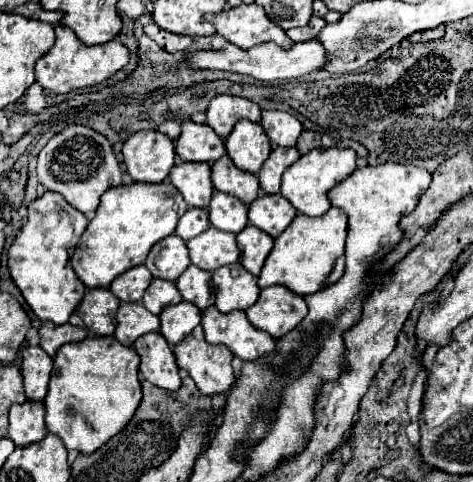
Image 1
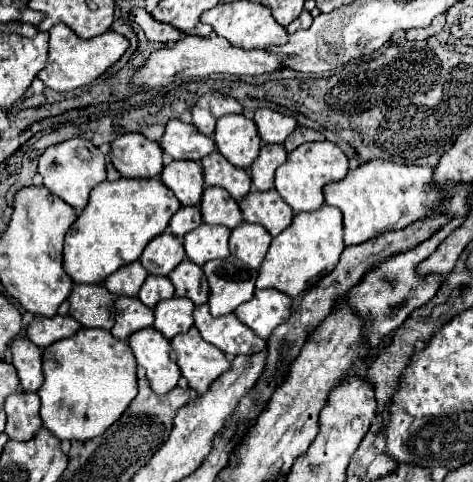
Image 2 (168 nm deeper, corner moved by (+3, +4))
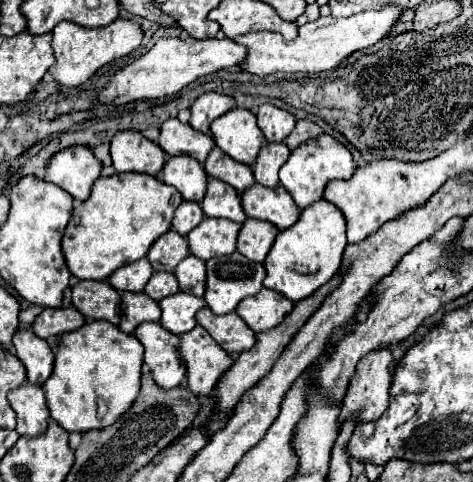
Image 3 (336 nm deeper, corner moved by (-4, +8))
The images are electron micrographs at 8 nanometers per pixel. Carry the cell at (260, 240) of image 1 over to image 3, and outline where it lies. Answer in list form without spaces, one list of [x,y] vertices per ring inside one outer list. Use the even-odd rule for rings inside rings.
[[[246,218],[238,234],[238,252],[248,256],[250,260],[264,262],[264,258],[268,256],[276,240],[276,234],[278,234],[278,228],[274,224],[268,224],[256,218]]]

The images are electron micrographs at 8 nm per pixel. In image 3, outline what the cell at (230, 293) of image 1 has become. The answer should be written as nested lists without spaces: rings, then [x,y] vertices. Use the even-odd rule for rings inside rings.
[[[240,252],[220,256],[220,258],[212,258],[212,260],[206,262],[206,268],[208,268],[208,280],[206,280],[204,300],[214,314],[234,312],[234,308],[240,304],[240,300],[244,300],[248,296],[254,296],[262,290],[262,280],[266,276],[264,264],[252,262],[246,256],[242,256]]]

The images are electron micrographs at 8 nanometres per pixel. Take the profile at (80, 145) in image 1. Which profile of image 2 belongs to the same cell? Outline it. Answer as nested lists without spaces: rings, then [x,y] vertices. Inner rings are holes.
[[[71,138],[57,146],[49,146],[39,158],[39,174],[43,176],[45,188],[81,212],[87,206],[89,192],[105,180],[105,156],[83,138]]]

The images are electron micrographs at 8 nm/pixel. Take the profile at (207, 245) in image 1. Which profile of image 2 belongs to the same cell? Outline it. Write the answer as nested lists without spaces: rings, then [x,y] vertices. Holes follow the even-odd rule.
[[[201,224],[183,238],[187,258],[197,266],[203,266],[215,258],[229,256],[229,228]]]

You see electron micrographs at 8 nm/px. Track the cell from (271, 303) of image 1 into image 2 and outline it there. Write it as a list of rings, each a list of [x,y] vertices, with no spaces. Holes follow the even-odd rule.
[[[269,288],[269,290],[257,290],[253,300],[241,304],[235,310],[235,316],[257,336],[267,340],[271,332],[289,318],[289,312],[291,312],[291,298]]]

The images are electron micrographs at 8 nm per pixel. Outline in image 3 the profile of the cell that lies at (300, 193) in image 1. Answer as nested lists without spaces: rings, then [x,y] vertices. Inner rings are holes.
[[[320,134],[318,138],[306,140],[296,150],[292,150],[288,162],[280,168],[280,184],[292,194],[298,208],[306,208],[306,206],[322,200],[324,188],[330,180],[334,180],[334,178],[348,180],[354,174],[354,170],[356,170],[356,164],[352,160],[350,150],[344,144],[340,144],[336,138],[332,138],[328,134]]]

